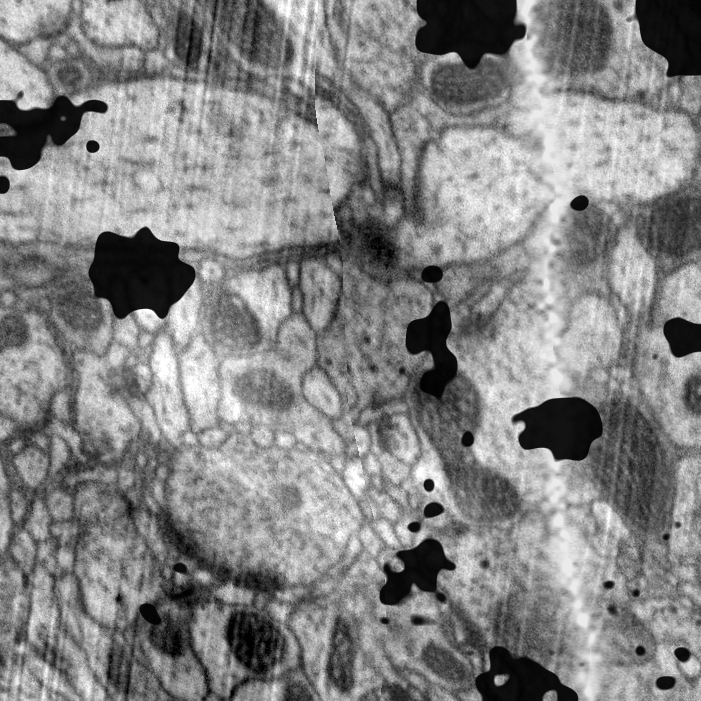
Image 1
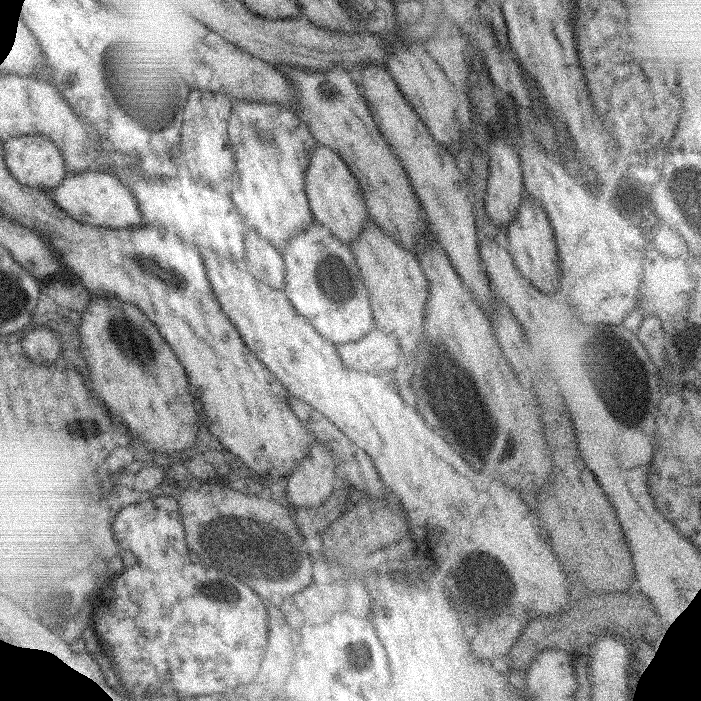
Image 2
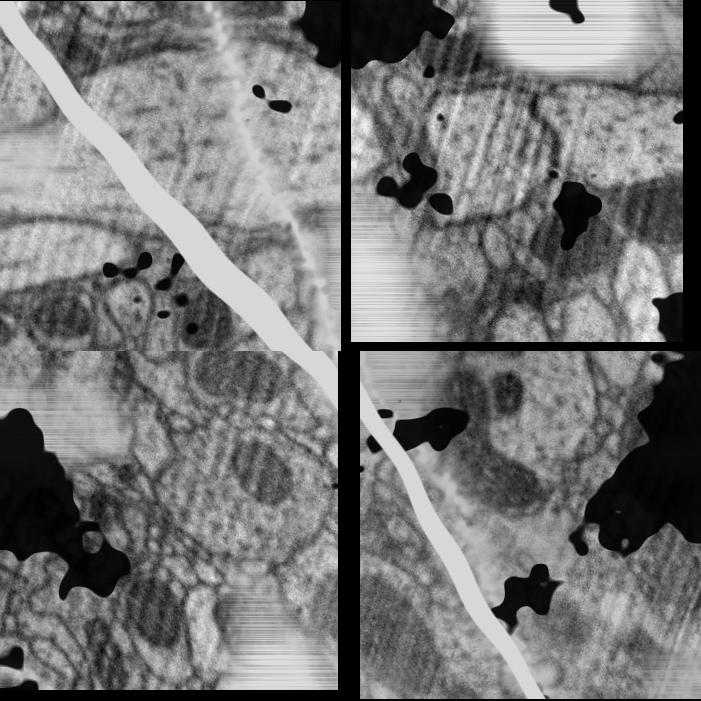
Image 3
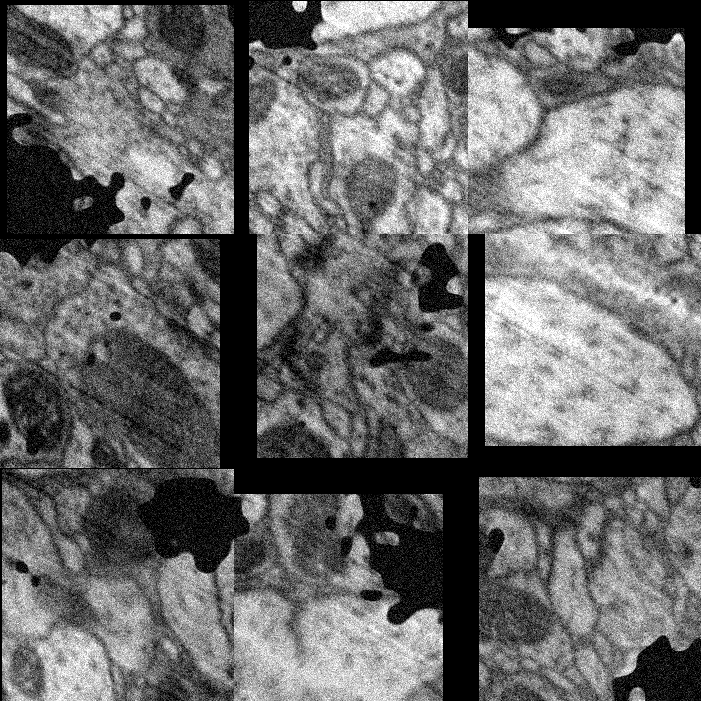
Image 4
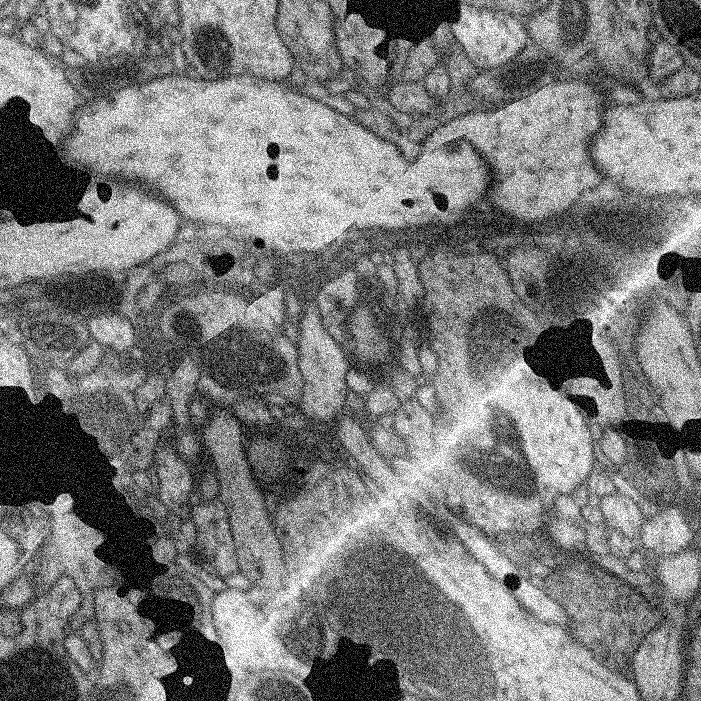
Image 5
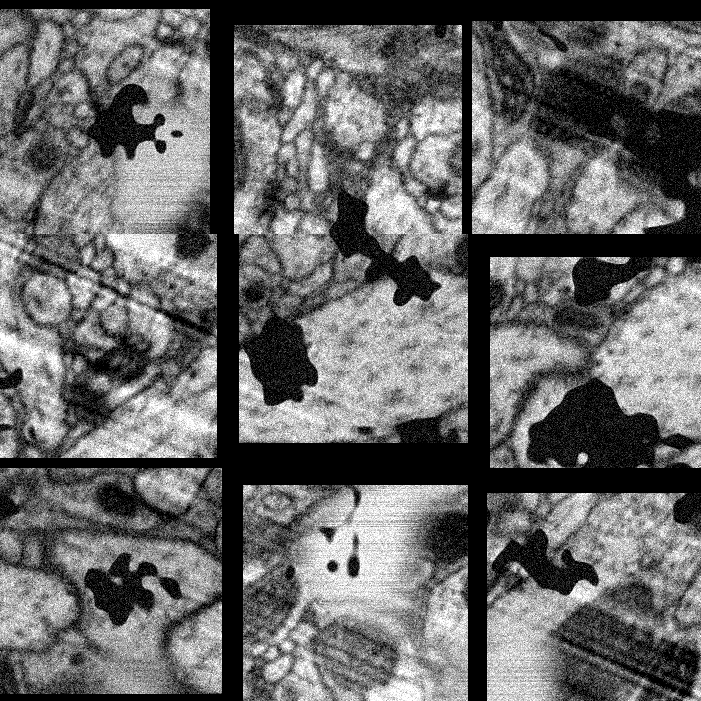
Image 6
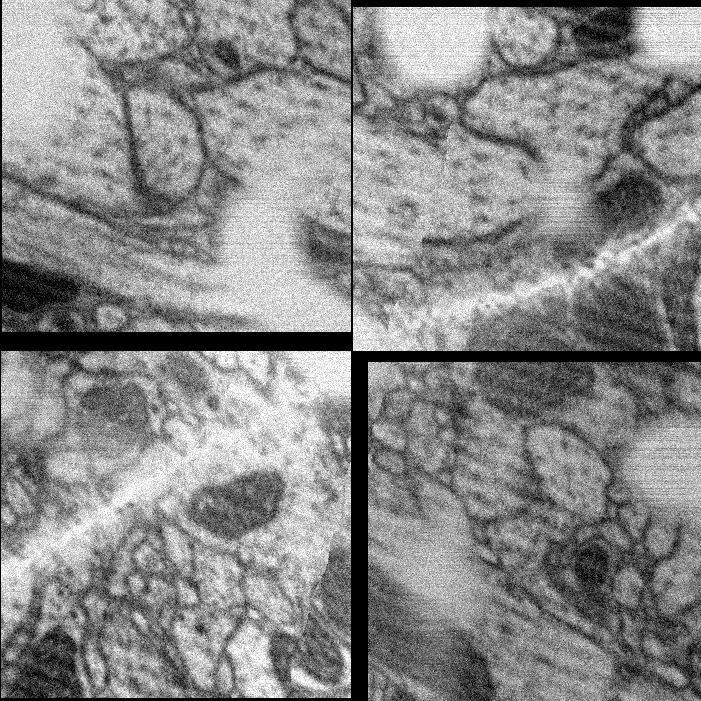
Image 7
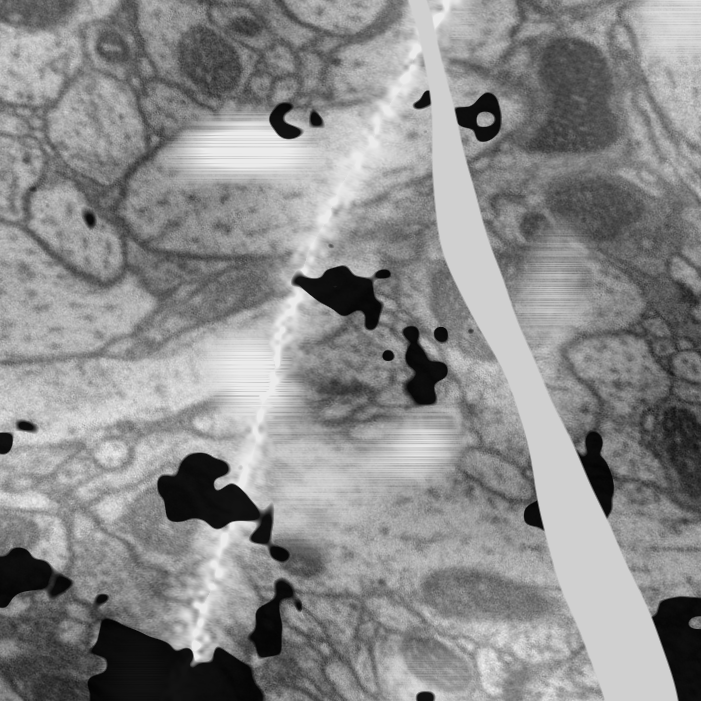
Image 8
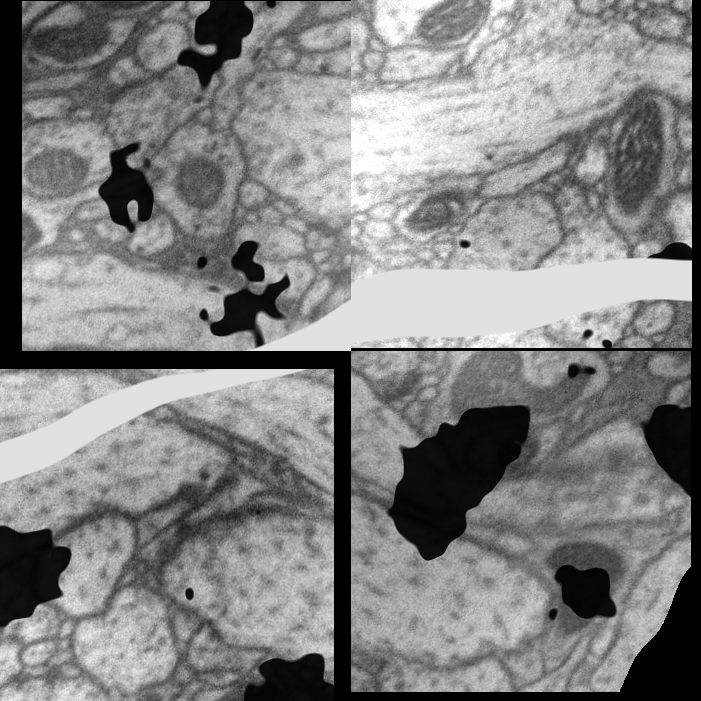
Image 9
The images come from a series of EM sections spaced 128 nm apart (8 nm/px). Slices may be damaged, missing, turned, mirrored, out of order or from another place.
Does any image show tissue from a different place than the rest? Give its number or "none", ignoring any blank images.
2

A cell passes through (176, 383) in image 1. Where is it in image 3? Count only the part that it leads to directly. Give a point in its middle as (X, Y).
(155, 449)

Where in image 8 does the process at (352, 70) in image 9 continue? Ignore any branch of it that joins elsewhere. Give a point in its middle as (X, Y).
(342, 620)

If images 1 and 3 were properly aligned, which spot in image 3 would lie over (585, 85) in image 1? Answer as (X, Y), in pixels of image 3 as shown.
(576, 82)

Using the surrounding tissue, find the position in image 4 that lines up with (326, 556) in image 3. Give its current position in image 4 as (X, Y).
(106, 327)

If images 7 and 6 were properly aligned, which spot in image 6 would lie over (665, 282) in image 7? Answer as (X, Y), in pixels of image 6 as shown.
(524, 84)

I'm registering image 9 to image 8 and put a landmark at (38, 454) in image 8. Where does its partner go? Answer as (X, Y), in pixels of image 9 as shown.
(70, 245)

